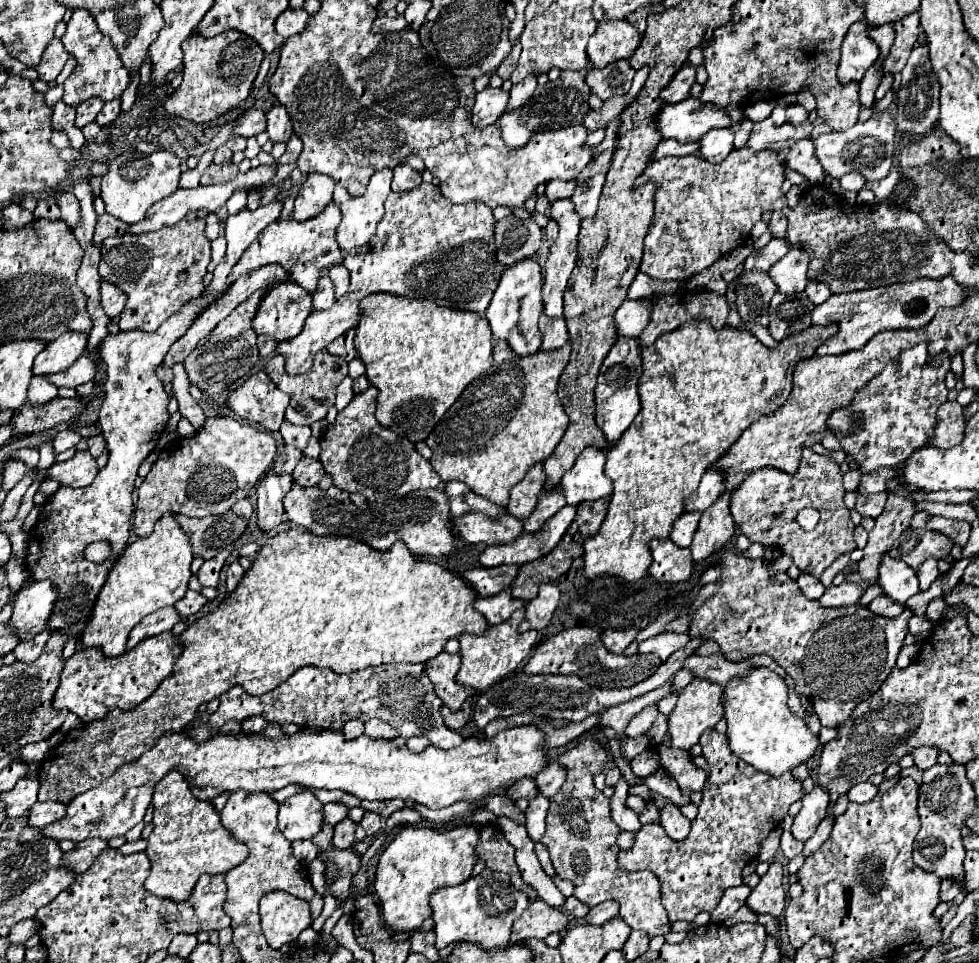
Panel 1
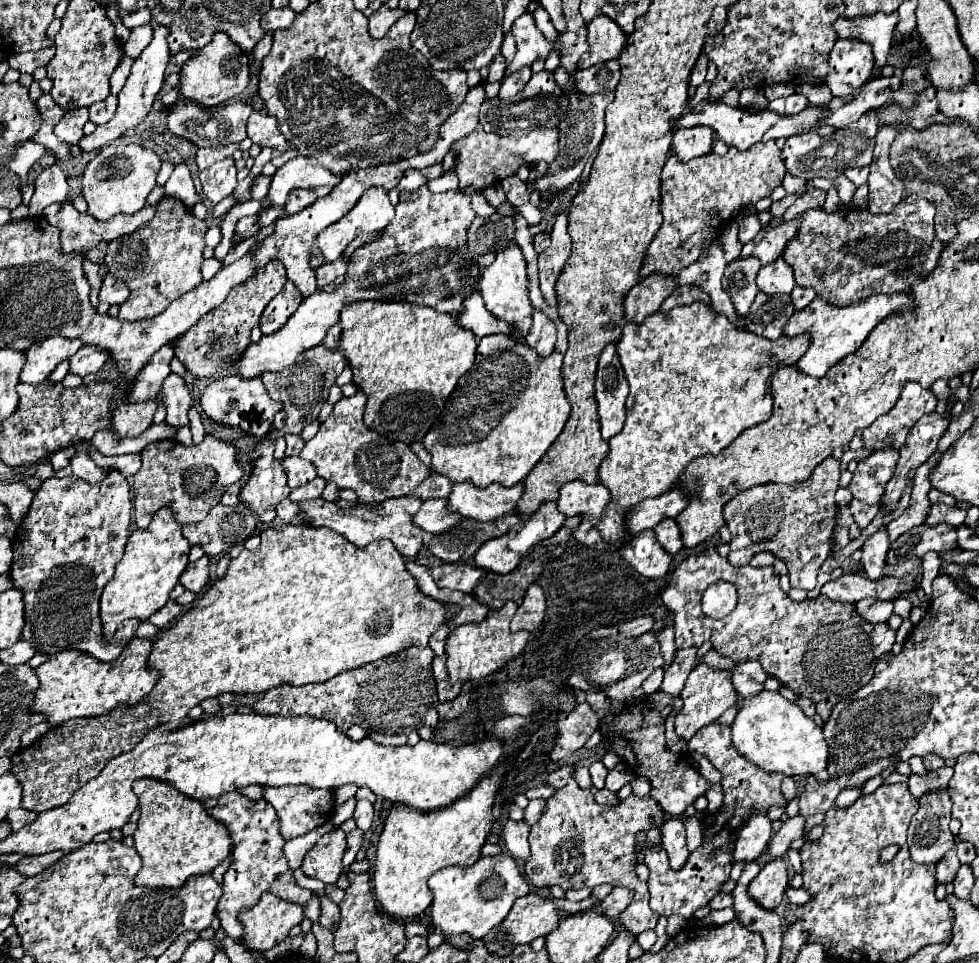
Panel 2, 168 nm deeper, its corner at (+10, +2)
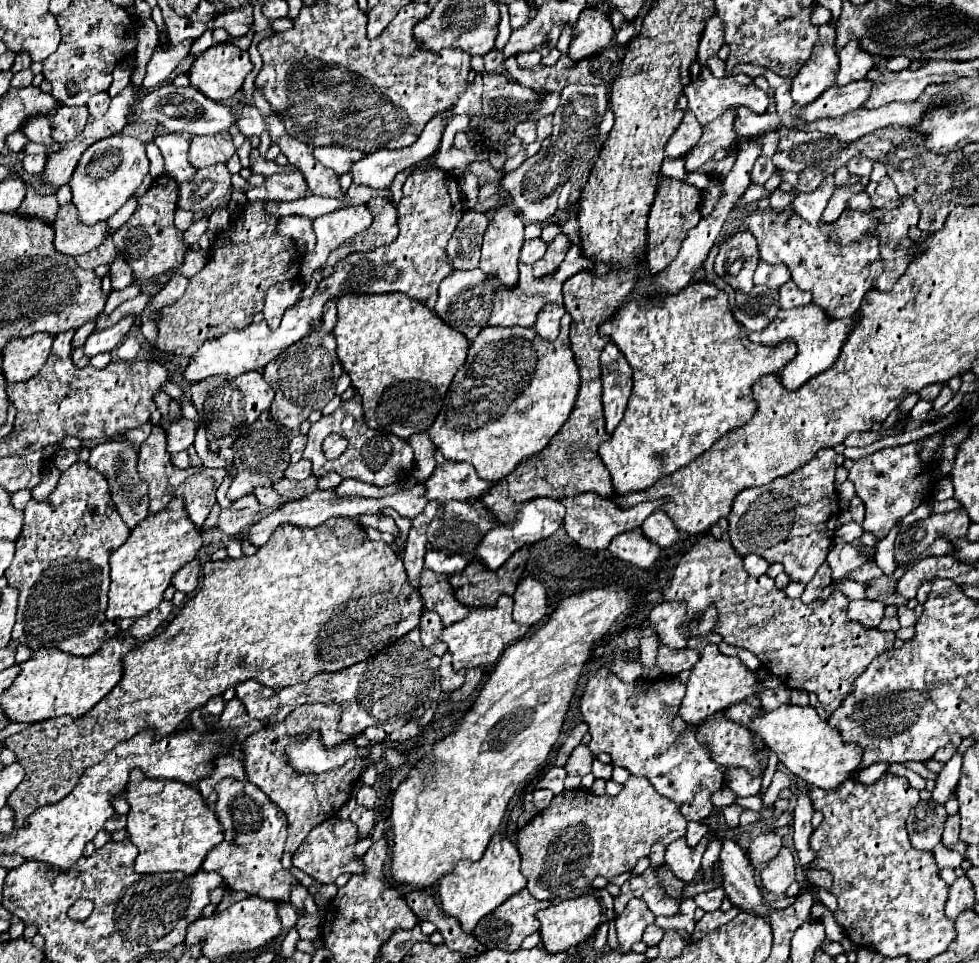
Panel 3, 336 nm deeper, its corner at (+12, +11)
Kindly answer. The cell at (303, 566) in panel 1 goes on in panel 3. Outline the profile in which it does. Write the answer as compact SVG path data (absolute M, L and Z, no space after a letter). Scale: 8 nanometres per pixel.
M330 517L312 529L284 523L256 555L208 561L202 571L204 583L200 591L184 603L184 609L178 611L174 621L170 621L158 637L134 647L122 657L122 679L92 711L80 719L60 717L32 723L22 733L4 741L26 769L24 781L8 797L8 805L14 809L16 829L24 827L26 819L38 807L64 799L78 785L86 767L100 763L114 745L136 733L152 729L156 739L166 737L174 733L194 709L204 707L208 699L250 679L272 689L284 689L306 683L318 673L348 669L388 647L390 641L404 637L422 617L420 593L408 585L400 557L394 555L390 545L368 541L362 525L352 517Z

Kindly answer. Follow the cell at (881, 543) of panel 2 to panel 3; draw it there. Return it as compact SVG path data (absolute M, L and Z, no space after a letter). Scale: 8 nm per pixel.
M912 441L908 445L874 451L854 461L854 467L848 471L848 479L854 483L856 495L866 505L866 519L862 523L864 531L874 533L876 537L886 537L898 519L906 517L908 511L932 497L936 483L936 475L932 475L934 463L924 463L920 459L920 451L922 441Z

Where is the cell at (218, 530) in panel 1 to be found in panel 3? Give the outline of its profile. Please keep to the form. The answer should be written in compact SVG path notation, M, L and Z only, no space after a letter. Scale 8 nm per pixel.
M246 495L246 497L234 501L234 505L230 509L224 509L220 513L218 527L228 537L238 537L244 531L244 527L250 525L250 521L254 519L254 515L258 511L260 511L260 503L256 501L256 497Z

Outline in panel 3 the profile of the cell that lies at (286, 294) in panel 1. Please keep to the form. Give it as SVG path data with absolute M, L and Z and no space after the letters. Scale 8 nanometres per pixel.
M300 281L280 283L280 285L272 285L272 289L268 289L262 313L264 313L264 319L270 329L276 329L280 325L280 319L286 313L286 309L290 309L292 305L298 303L300 291L302 291Z

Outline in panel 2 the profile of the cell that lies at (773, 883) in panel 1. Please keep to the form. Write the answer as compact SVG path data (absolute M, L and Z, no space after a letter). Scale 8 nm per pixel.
M776 858L764 864L760 874L750 882L748 896L754 898L762 908L774 910L782 902L782 894L788 888L788 868Z

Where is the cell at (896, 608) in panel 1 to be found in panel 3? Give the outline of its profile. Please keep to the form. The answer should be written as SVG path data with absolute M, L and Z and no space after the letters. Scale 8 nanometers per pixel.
M862 599L862 601L850 601L848 607L848 619L850 621L858 621L868 629L876 629L884 617L884 603L880 601L870 601L870 599Z

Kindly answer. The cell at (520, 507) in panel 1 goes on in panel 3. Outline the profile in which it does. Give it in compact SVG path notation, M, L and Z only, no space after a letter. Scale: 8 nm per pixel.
M446 459L444 463L436 465L434 473L424 483L424 487L426 499L436 499L444 503L450 499L468 501L472 497L480 497L492 487L492 483L480 479L472 465Z

